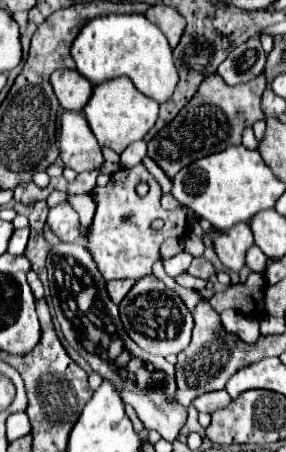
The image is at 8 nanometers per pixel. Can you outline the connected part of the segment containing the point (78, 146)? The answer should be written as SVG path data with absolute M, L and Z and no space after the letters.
M65 111L61 117L61 133L59 133L59 149L65 167L83 173L83 171L99 171L105 163L101 147L87 125L83 113Z

